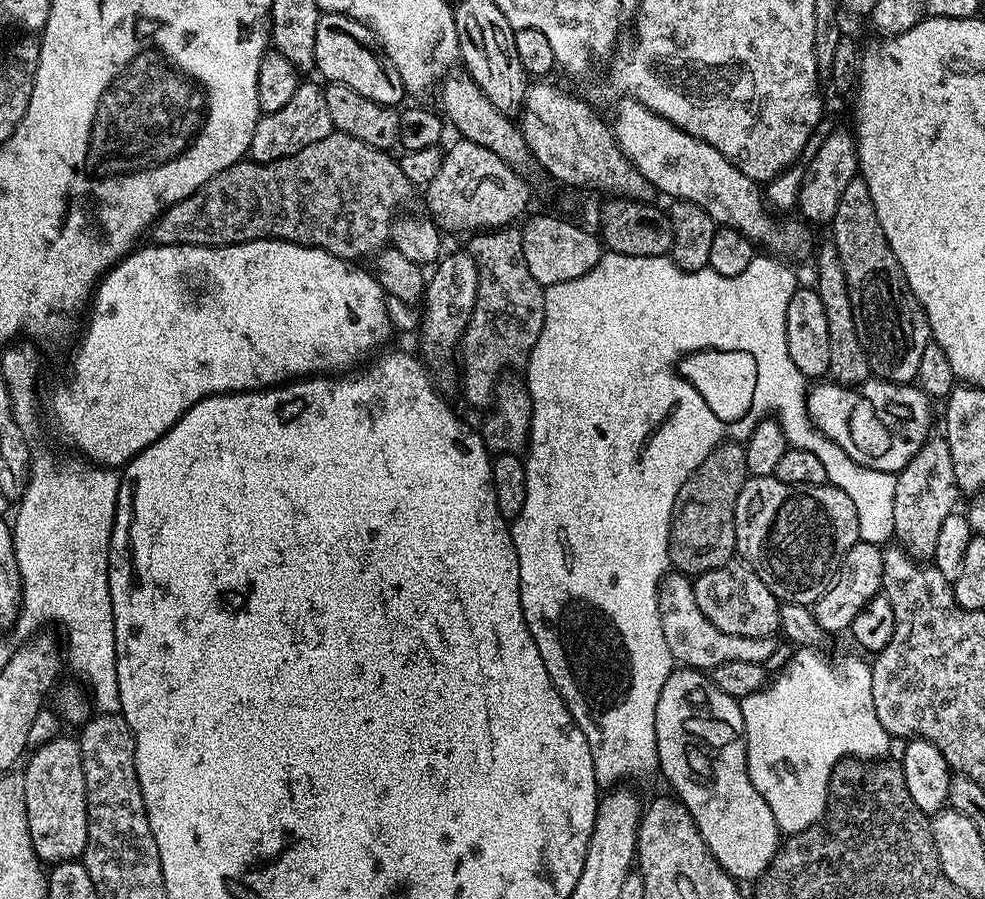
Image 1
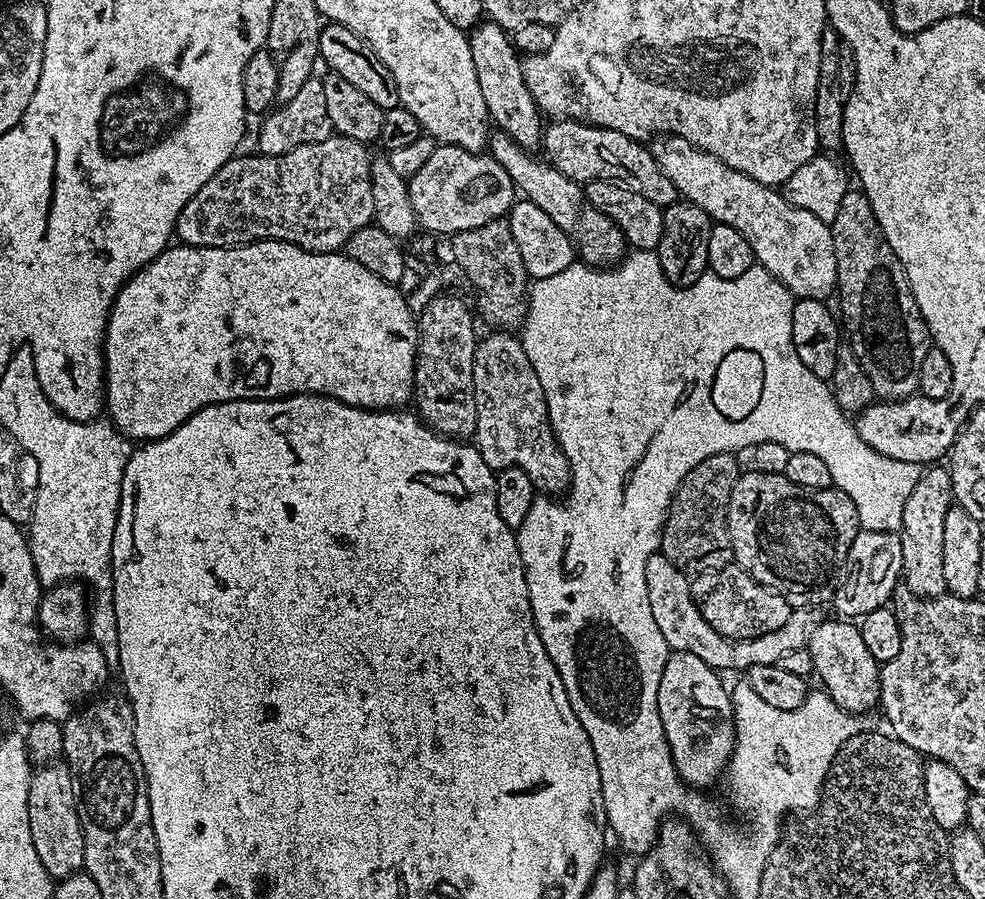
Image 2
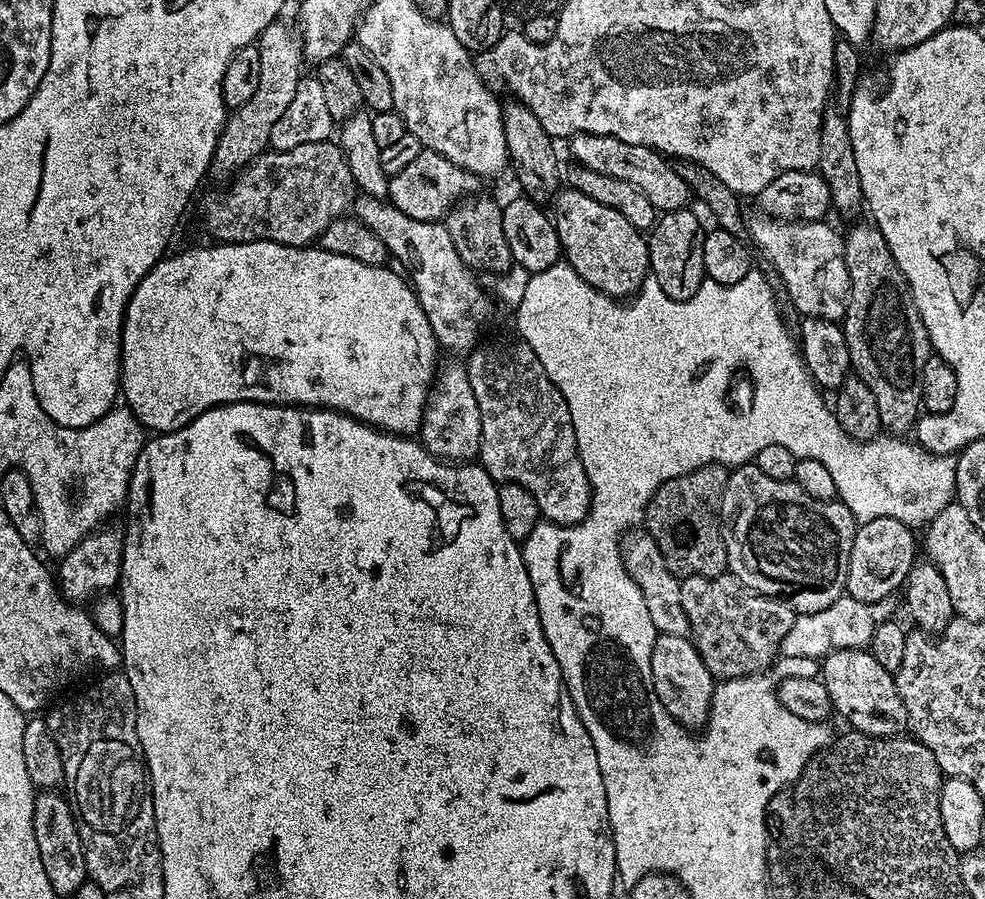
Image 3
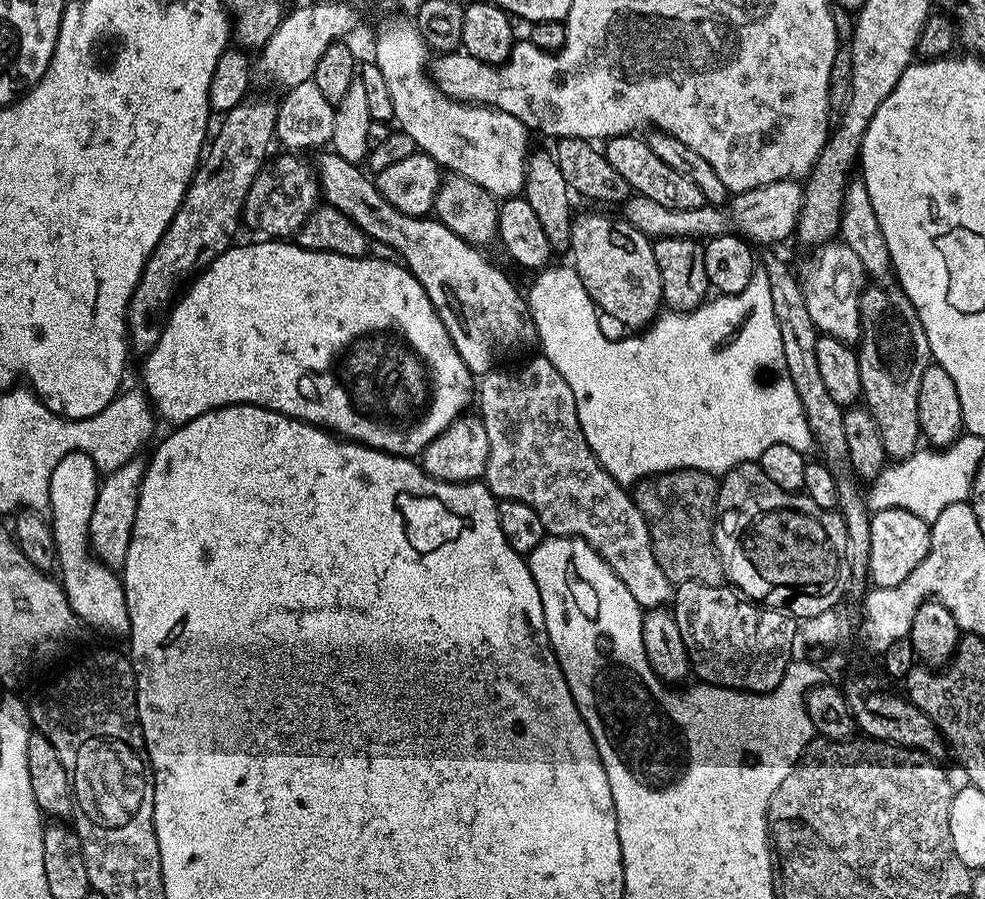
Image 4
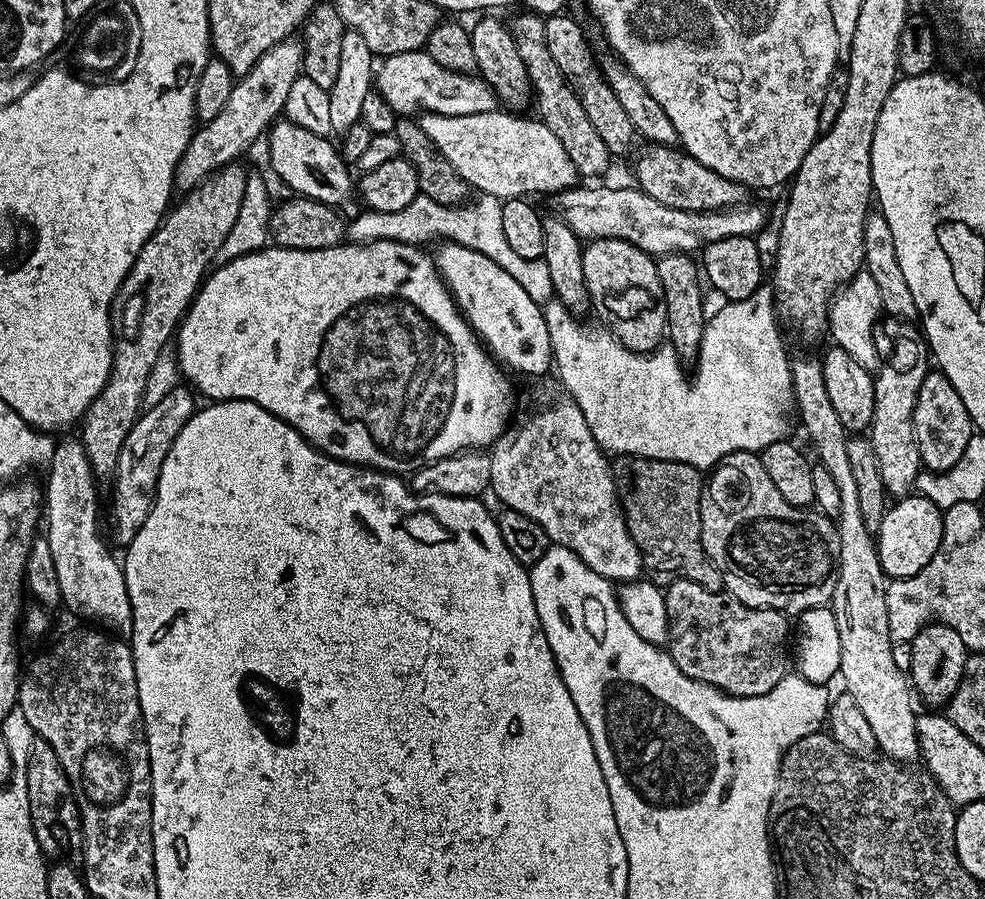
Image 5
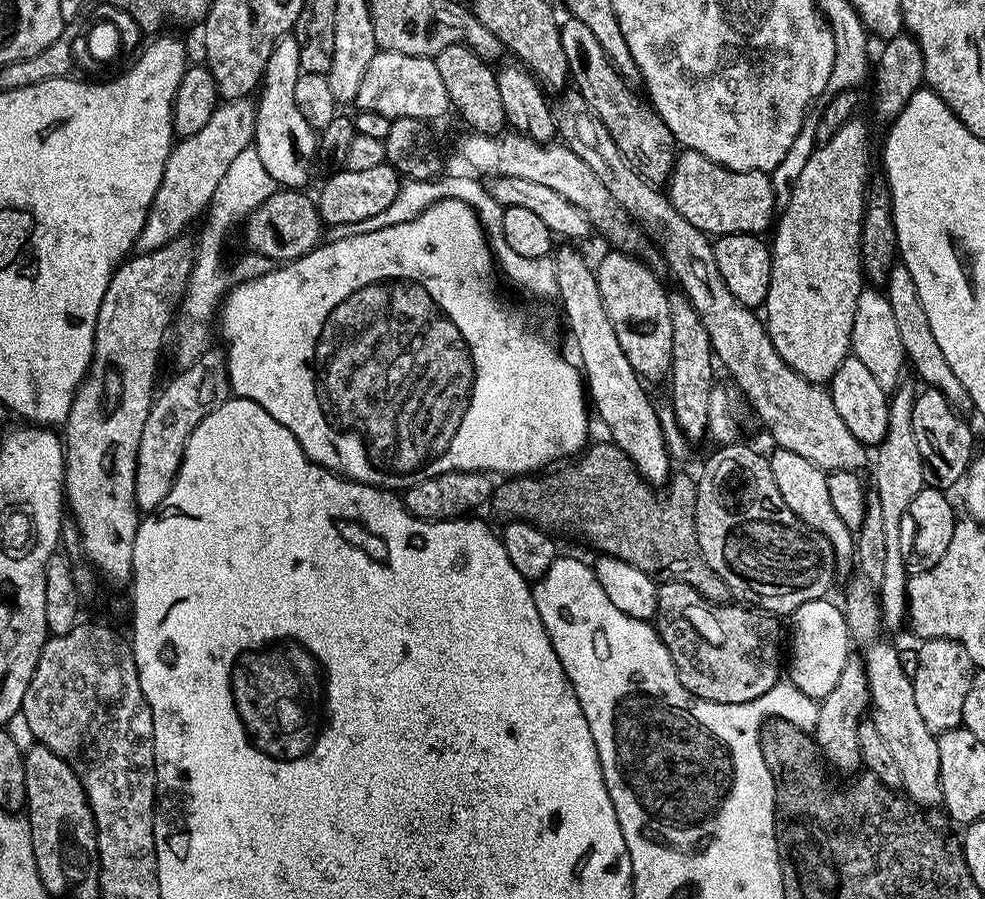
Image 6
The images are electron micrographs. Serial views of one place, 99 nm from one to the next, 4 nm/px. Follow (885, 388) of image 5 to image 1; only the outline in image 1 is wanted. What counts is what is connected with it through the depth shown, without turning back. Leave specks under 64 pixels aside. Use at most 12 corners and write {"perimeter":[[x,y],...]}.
{"perimeter":[[864,179],[830,222],[871,375],[912,384],[932,340]]}

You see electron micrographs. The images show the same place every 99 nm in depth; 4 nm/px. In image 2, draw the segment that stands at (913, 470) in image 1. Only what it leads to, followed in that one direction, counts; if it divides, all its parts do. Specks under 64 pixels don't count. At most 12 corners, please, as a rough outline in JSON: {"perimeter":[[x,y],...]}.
{"perimeter":[[923,469],[902,510],[903,587],[931,598],[942,574],[952,473]]}

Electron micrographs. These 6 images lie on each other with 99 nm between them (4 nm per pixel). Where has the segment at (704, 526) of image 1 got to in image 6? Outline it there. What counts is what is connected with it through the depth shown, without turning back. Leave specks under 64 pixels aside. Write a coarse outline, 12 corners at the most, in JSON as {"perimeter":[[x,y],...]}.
{"perimeter":[[611,442],[501,479],[490,508],[681,580],[732,591],[698,546],[696,480],[644,481]]}

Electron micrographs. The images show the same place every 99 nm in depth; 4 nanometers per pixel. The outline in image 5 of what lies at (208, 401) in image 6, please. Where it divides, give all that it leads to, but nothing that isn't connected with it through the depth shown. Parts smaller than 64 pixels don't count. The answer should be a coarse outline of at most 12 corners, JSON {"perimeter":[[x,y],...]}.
{"perimeter":[[178,386],[137,416],[114,473],[112,536],[134,542],[197,397]]}

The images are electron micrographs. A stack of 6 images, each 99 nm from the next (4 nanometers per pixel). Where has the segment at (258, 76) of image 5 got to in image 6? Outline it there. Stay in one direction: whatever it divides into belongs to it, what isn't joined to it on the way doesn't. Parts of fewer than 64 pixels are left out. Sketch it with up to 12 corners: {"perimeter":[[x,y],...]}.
{"perimeter":[[224,100],[173,147],[136,248],[153,252],[205,215],[253,143],[256,105]]}

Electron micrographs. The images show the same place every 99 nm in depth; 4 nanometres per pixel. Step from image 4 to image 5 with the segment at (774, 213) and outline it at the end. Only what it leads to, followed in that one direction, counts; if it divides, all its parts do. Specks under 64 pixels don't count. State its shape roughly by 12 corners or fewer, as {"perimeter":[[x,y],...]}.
{"perimeter":[[565,188],[555,211],[581,241],[650,257],[755,237],[752,202],[674,210],[632,188]]}

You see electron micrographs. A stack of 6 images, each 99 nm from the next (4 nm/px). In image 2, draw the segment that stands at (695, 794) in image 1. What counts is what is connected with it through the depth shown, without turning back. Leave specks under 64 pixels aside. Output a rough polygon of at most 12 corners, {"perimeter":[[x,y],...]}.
{"perimeter":[[669,651],[658,714],[684,783],[708,790],[736,749],[721,673]]}

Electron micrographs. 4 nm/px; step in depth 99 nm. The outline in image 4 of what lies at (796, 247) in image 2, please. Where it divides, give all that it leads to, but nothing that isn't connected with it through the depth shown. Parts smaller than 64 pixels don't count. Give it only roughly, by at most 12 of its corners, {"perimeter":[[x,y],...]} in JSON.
{"perimeter":[[841,242],[802,272],[817,333],[855,345],[866,275]]}

